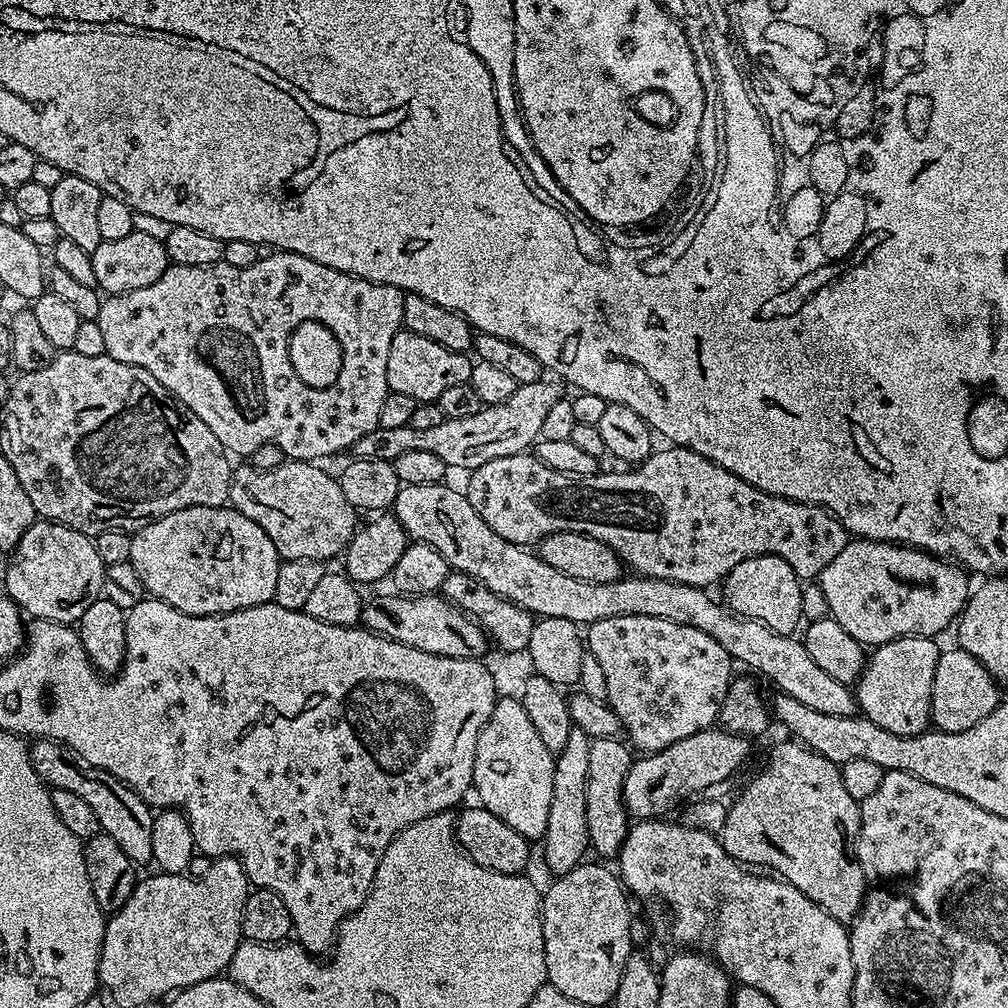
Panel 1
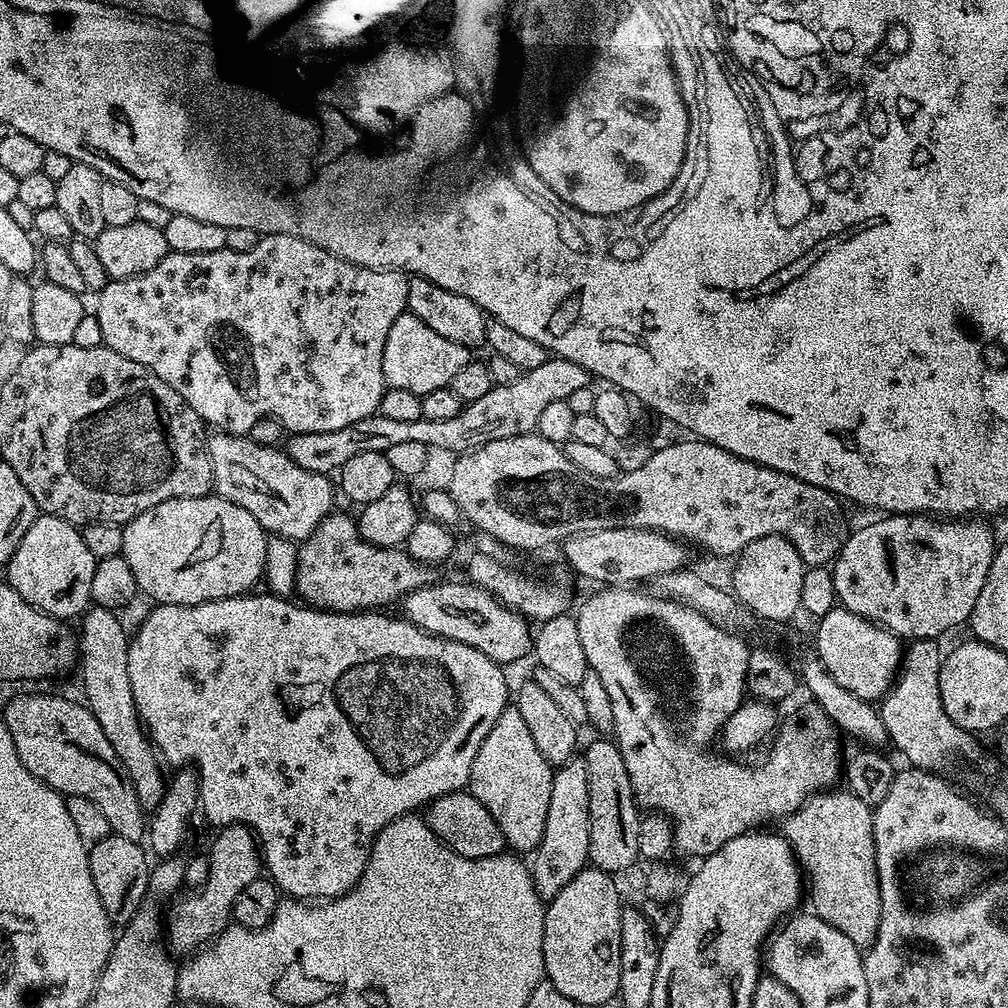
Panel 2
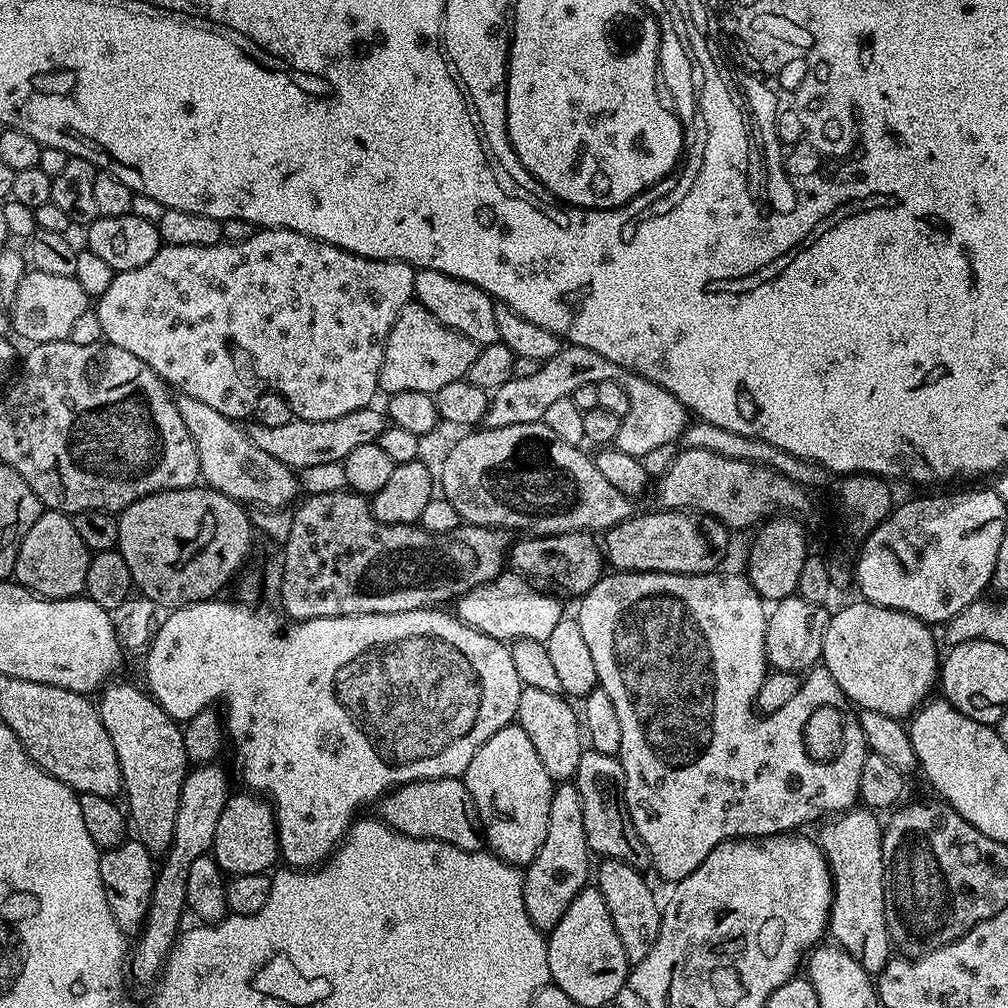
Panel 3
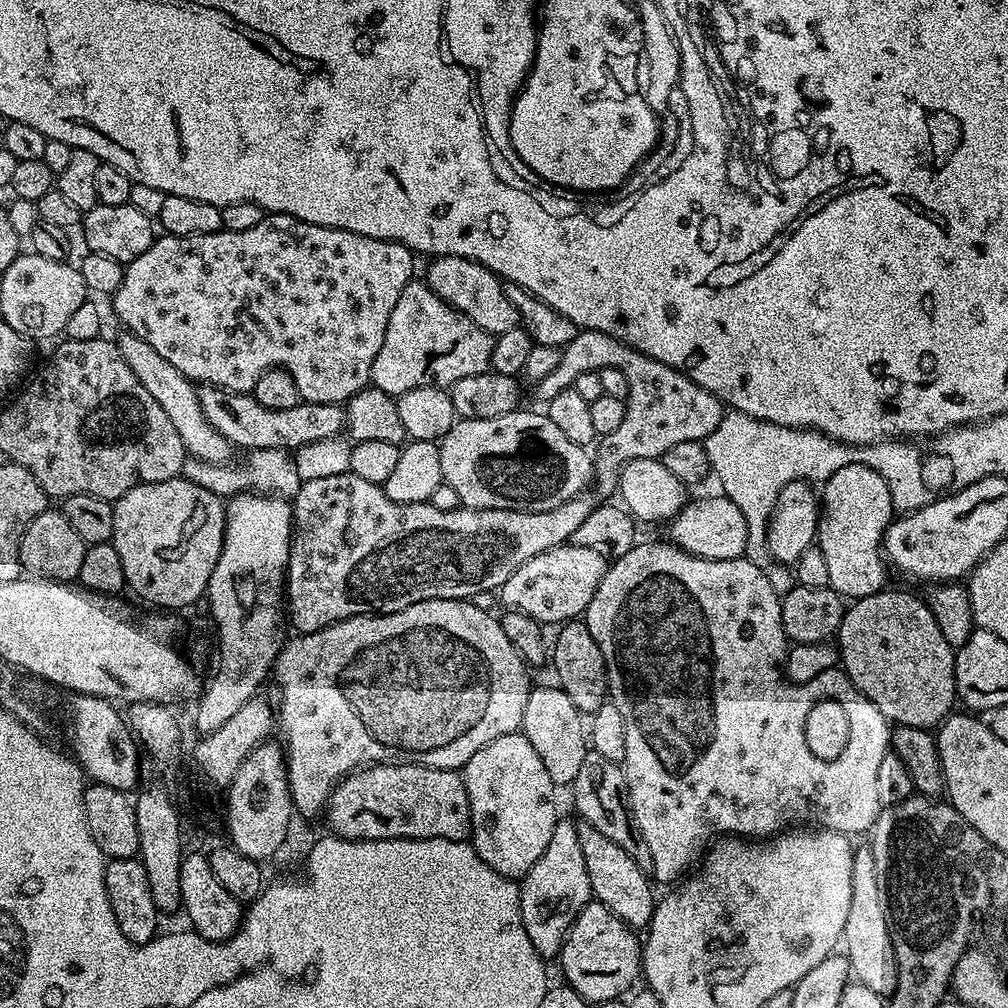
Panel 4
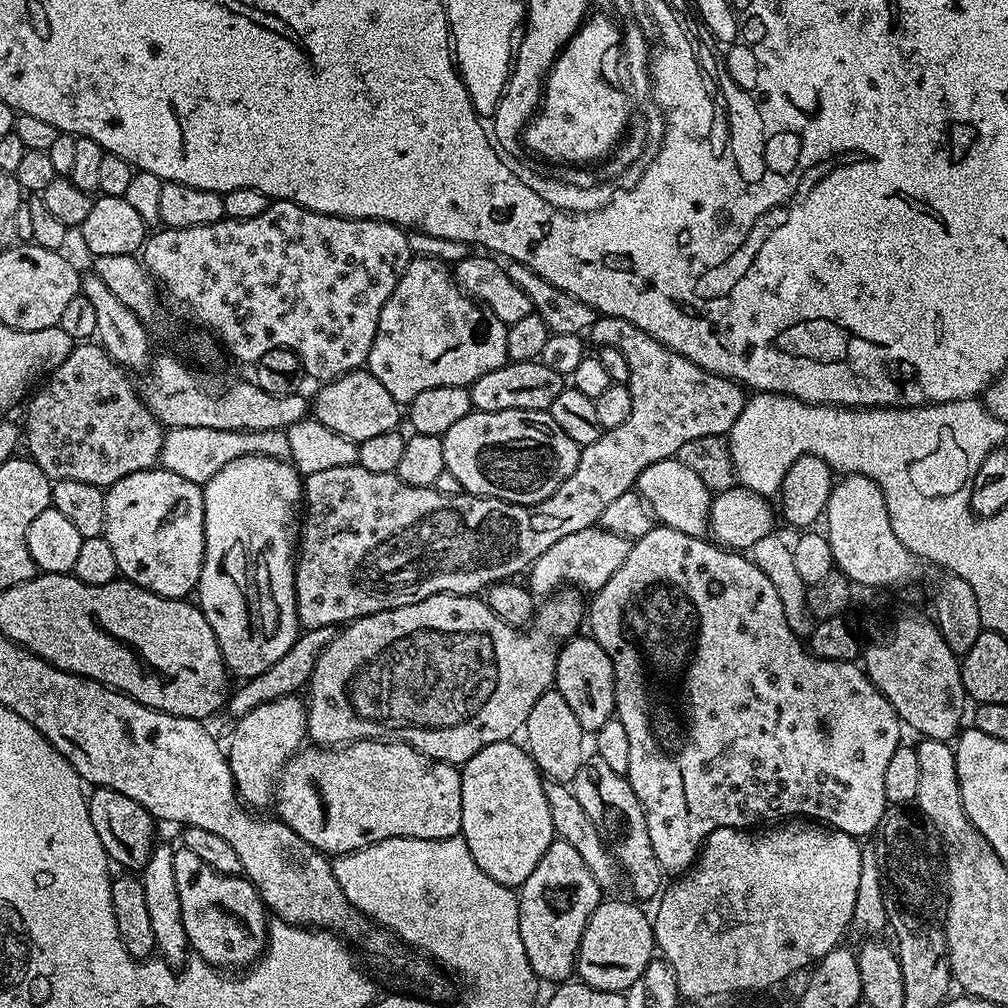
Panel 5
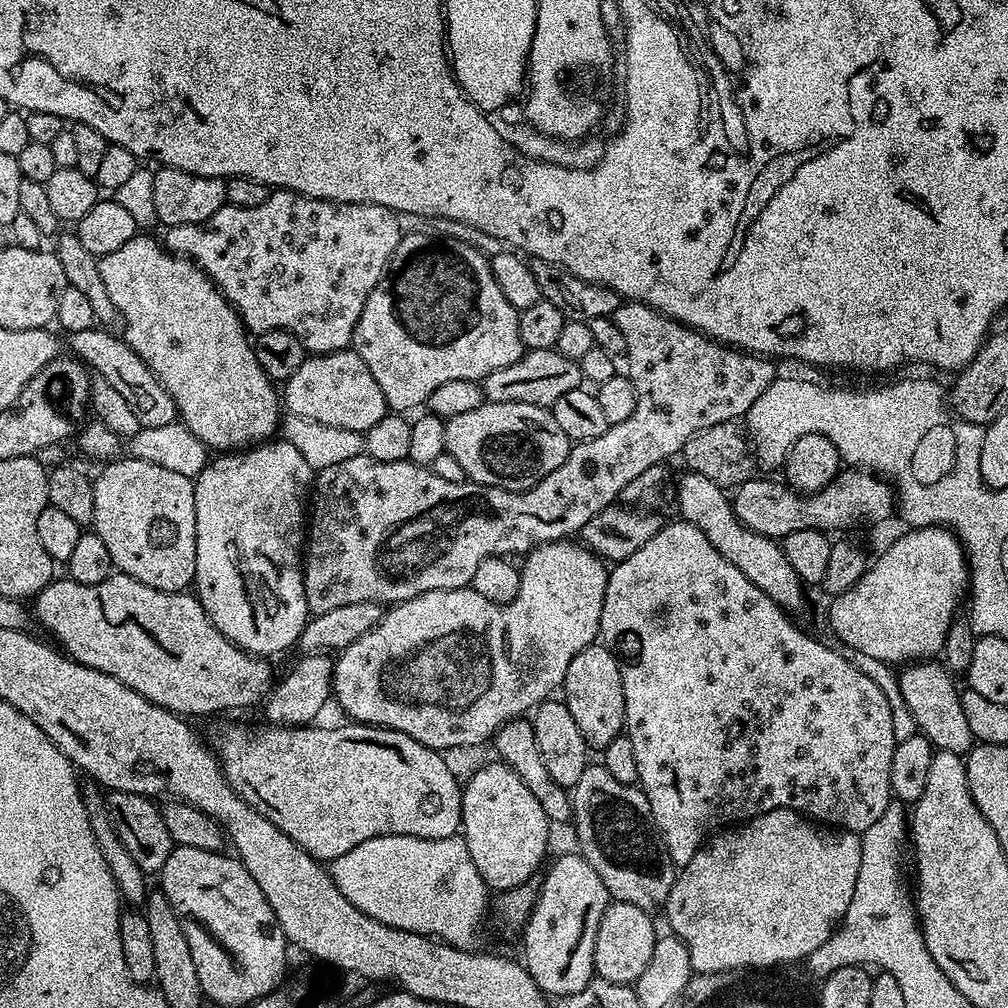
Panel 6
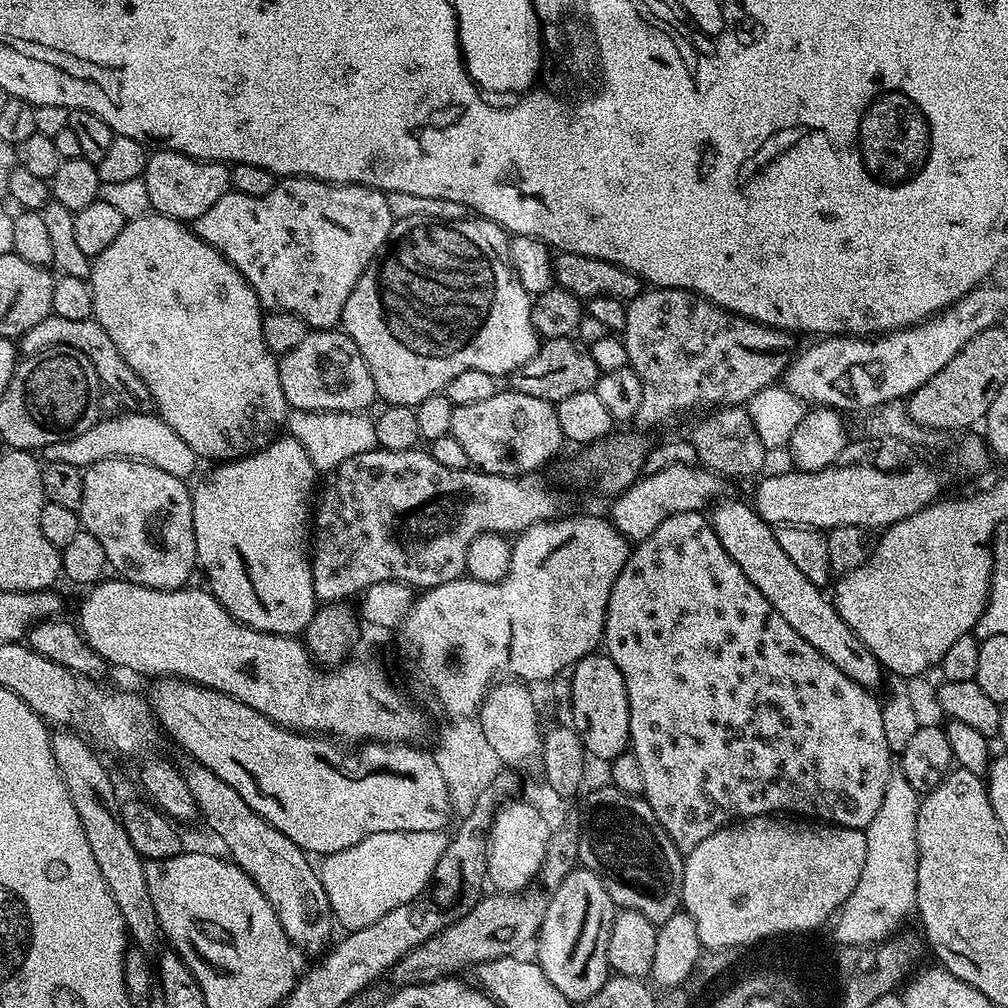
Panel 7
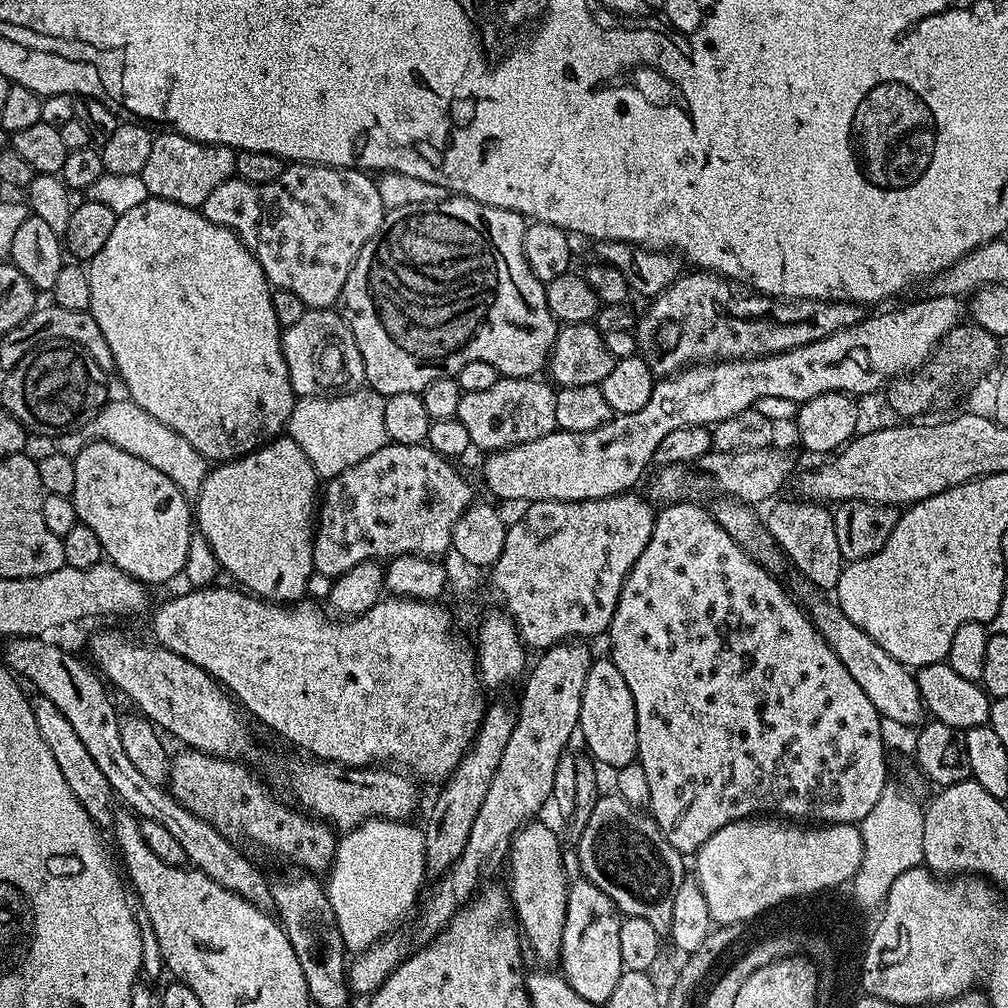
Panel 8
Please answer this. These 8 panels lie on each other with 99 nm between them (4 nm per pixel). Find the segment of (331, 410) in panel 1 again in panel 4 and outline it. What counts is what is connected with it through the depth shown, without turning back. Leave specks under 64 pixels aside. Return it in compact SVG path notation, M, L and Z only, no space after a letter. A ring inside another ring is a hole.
M273 212L271 214L265 214L262 218L262 222L258 222L258 226L254 226L250 230L242 230L241 232L225 232L221 230L214 234L194 234L193 236L157 235L155 239L153 239L150 250L138 254L138 258L136 260L131 260L124 268L124 277L120 279L118 290L111 293L110 300L112 300L112 308L116 311L117 318L124 323L123 327L127 329L127 331L133 332L138 338L142 338L142 342L148 342L150 346L154 346L154 350L158 350L158 354L162 354L162 358L166 358L166 362L170 362L170 366L175 366L177 370L182 370L182 374L185 378L195 382L197 385L221 388L227 392L251 393L253 386L258 382L258 378L262 378L262 374L266 374L266 370L270 370L271 368L284 368L294 378L294 382L297 383L298 394L300 395L301 401L310 404L343 405L351 396L358 394L363 388L369 387L372 378L374 358L378 358L378 350L382 350L382 338L386 338L386 322L390 322L390 314L393 312L395 304L398 303L398 294L402 294L402 290L406 290L406 286L413 279L414 253L398 242L366 238L362 234L354 234L350 230L338 230L330 226L314 226L310 222L302 222L298 218L294 218L290 214L278 214L277 212Z

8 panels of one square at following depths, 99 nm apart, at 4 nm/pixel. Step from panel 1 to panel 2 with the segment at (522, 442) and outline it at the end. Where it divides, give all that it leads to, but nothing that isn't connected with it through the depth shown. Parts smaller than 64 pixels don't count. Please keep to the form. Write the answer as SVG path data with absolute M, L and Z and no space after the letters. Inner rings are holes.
M549 358L546 362L542 362L542 366L538 366L538 370L530 370L521 374L518 382L514 382L514 386L502 386L497 384L492 387L490 394L478 398L478 402L473 404L464 404L460 412L454 418L450 418L448 422L448 432L456 432L456 444L472 444L475 448L486 446L495 440L510 438L511 436L527 436L530 432L530 412L528 416L528 396L544 396L540 398L556 398L561 395L560 380L576 380L572 382L584 382L589 379L590 373L580 364L575 364L569 360L561 360L559 358Z

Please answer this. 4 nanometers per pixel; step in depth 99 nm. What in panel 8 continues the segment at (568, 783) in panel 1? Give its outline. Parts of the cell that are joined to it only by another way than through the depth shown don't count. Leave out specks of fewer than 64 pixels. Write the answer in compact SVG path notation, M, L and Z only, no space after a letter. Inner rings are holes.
M577 879L568 889L568 901L566 902L566 926L562 930L562 950L560 951L559 967L569 986L582 998L594 1002L597 1006L607 1005L610 994L614 994L614 986L618 986L618 978L625 972L622 962L622 942L618 938L618 930L622 919L616 904L598 886L594 886L588 880Z

